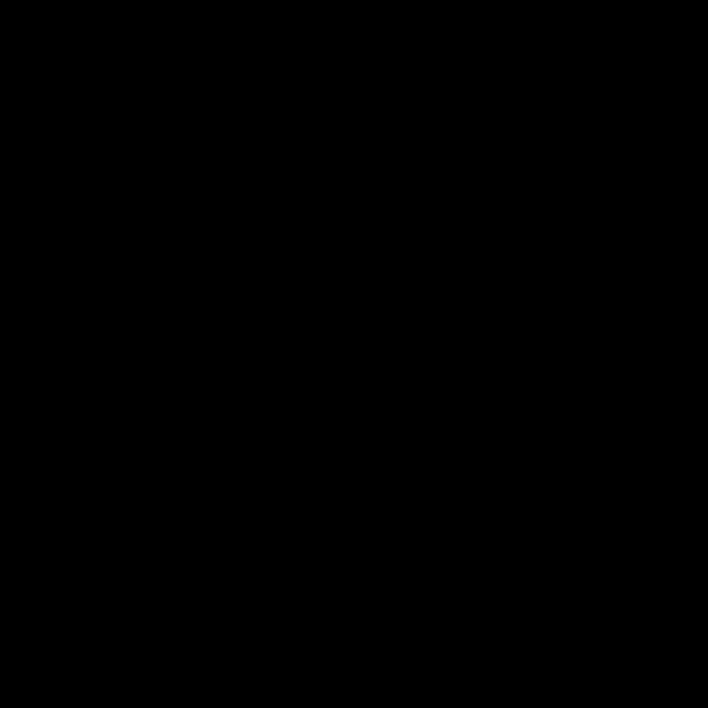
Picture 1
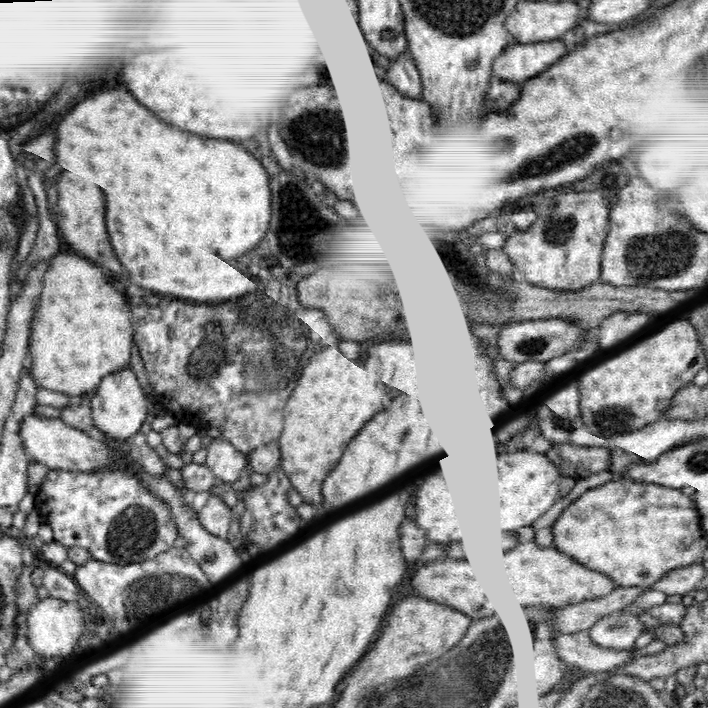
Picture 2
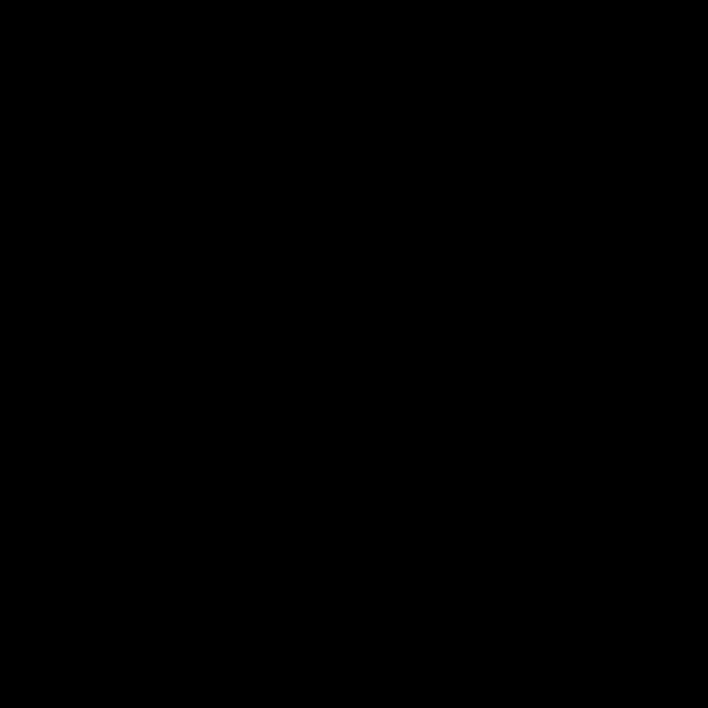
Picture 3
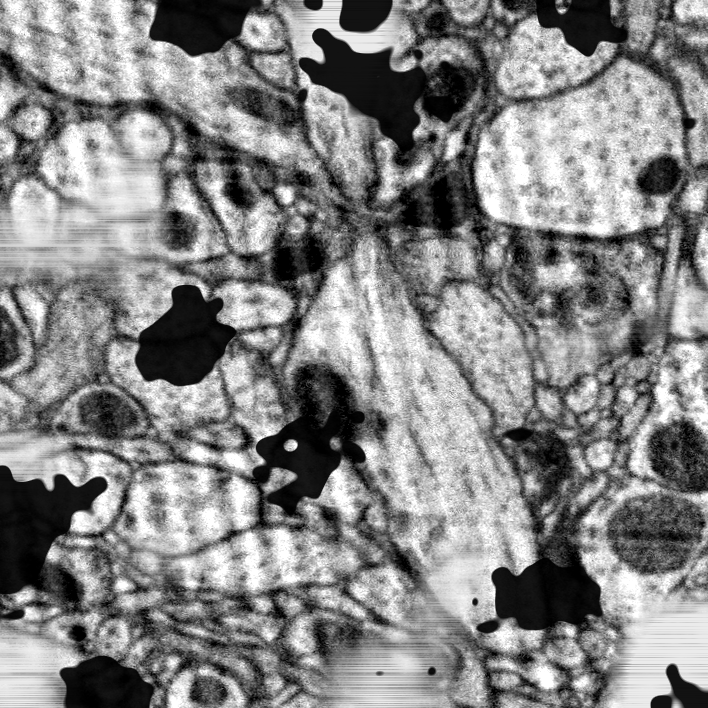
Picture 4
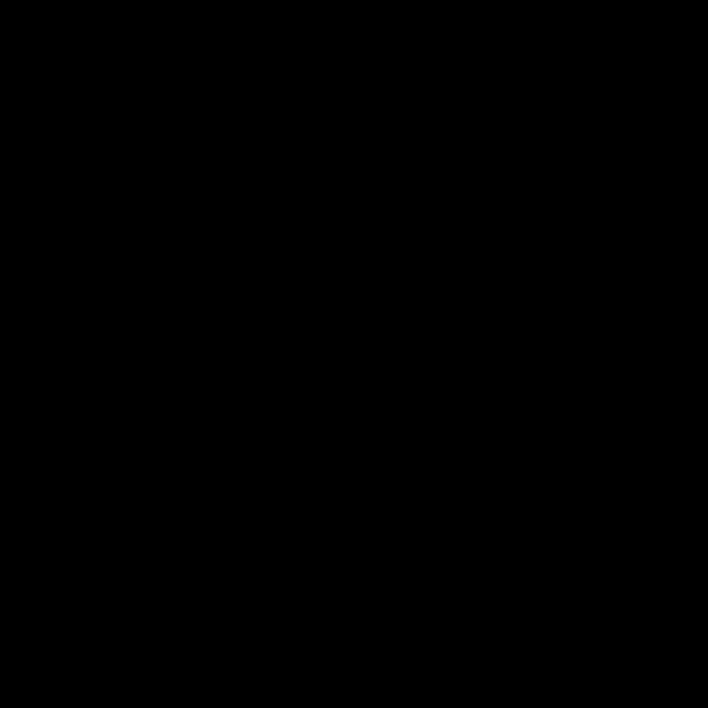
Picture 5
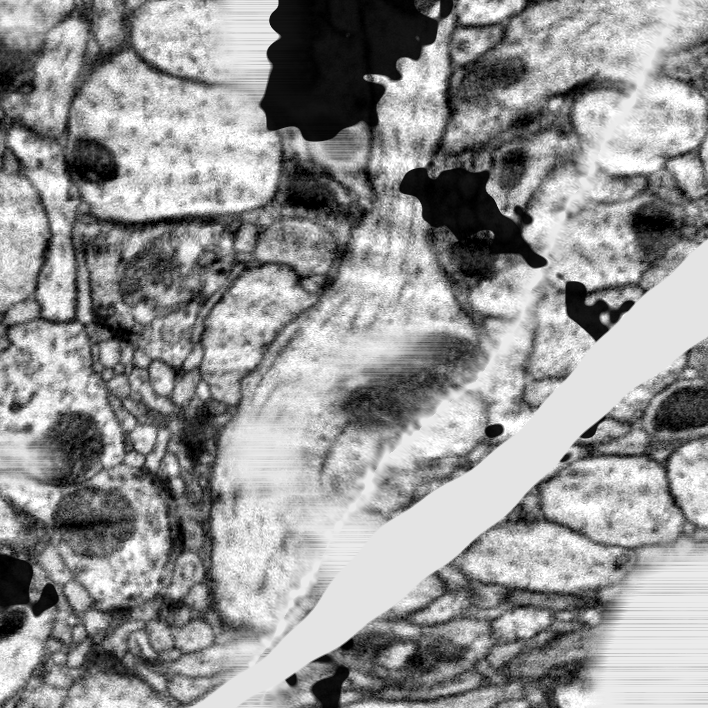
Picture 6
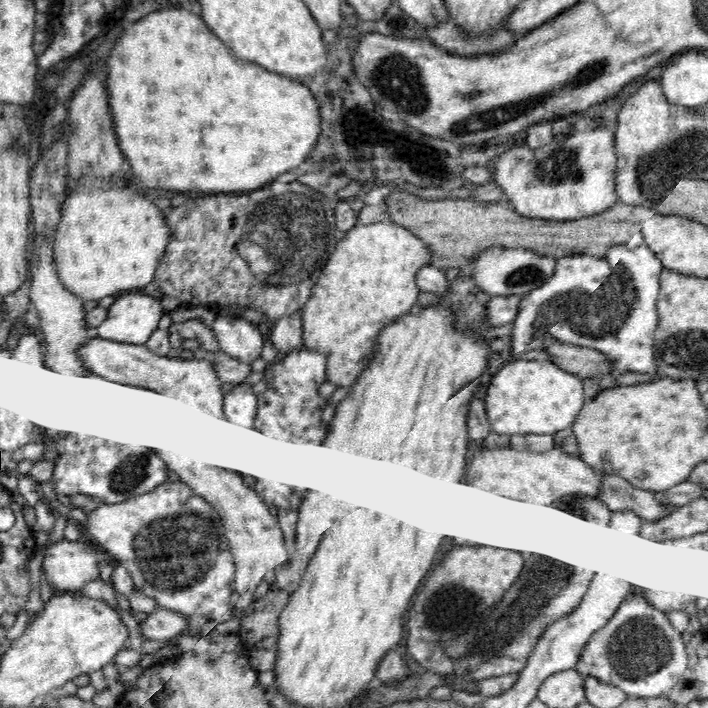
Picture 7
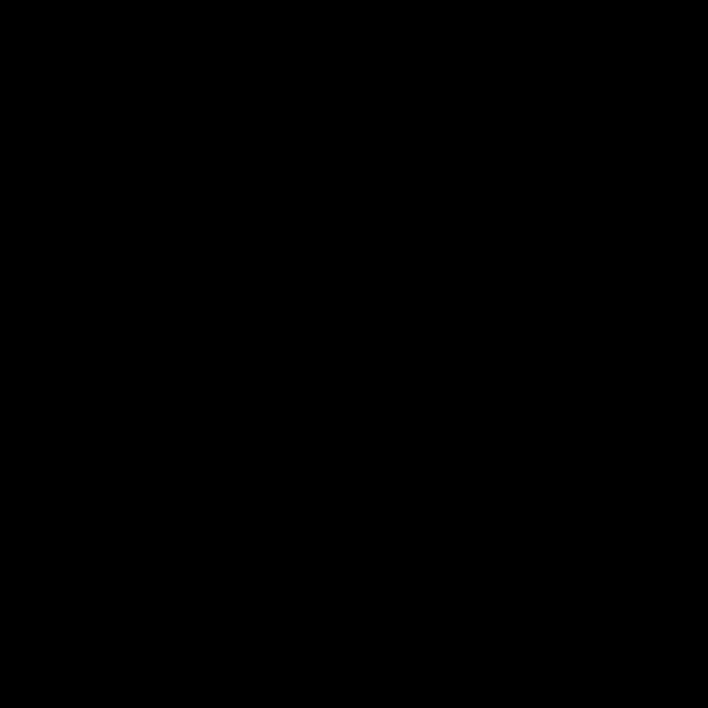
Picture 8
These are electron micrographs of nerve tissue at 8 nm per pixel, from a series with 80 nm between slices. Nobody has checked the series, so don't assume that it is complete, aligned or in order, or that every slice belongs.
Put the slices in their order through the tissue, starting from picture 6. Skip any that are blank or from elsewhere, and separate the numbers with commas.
6, 4, 2, 7

